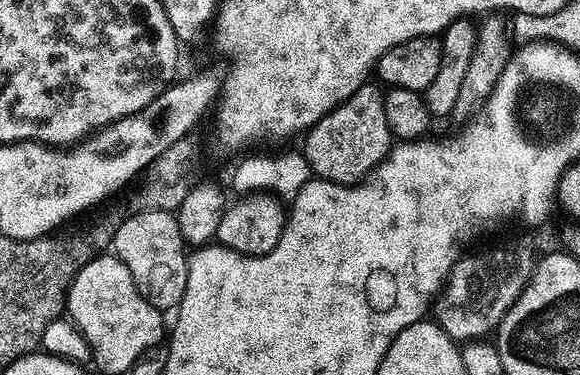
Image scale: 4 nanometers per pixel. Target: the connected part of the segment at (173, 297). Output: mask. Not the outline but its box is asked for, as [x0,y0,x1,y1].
[110,209,189,312]

